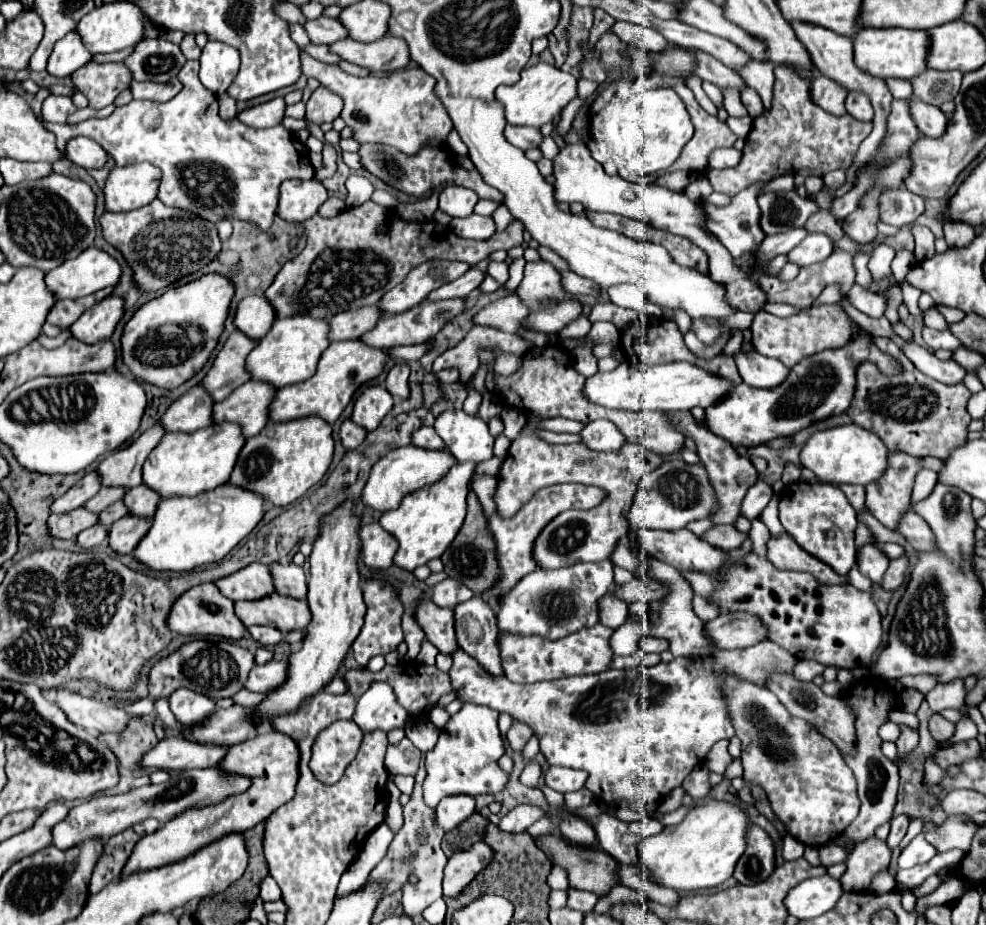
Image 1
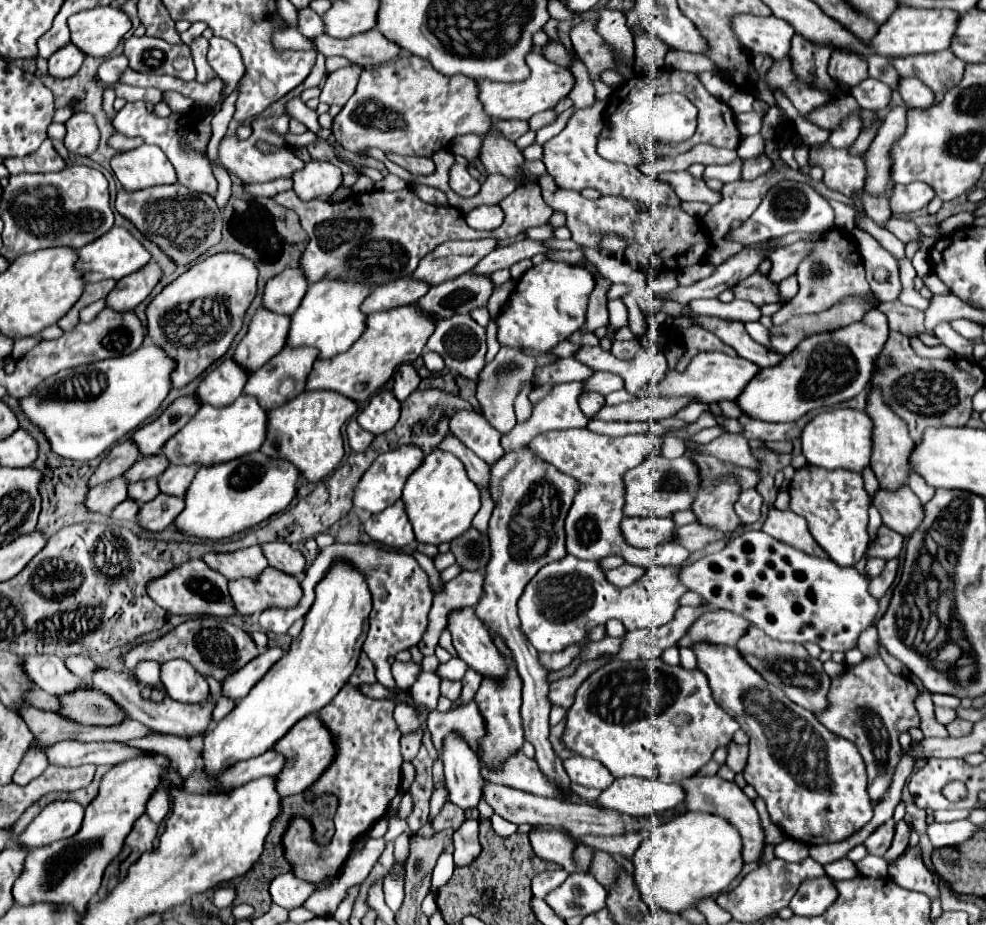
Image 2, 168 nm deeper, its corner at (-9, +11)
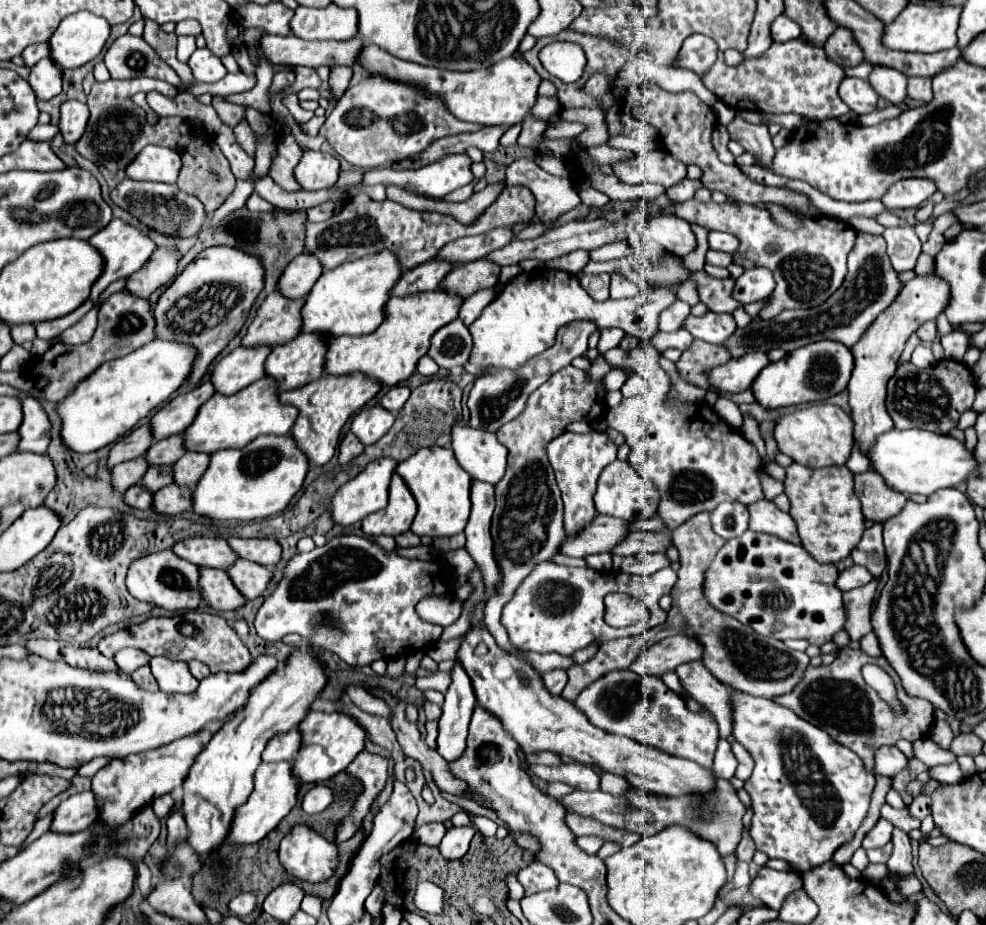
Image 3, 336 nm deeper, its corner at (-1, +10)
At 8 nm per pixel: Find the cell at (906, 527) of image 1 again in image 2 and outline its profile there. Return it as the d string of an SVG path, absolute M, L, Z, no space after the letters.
M907 485L897 491L879 489L873 497L873 505L881 513L883 525L905 537L909 537L923 521L923 503Z

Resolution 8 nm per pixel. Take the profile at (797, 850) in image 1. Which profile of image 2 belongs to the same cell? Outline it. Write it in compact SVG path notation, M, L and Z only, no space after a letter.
M789 837L775 847L775 857L783 859L783 861L801 861L801 859L809 857L809 845Z

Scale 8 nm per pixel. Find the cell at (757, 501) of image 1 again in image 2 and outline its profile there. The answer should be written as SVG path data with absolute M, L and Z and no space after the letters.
M751 489L751 491L743 491L739 501L735 503L735 511L739 515L739 519L745 523L745 525L751 525L759 519L761 515L761 505L763 505L763 497L757 489Z

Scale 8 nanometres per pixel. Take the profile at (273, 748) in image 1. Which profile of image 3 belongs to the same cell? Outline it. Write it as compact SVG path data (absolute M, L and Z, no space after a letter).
M309 712L305 720L299 724L303 734L303 746L293 760L293 772L301 778L301 782L323 782L343 772L355 756L365 748L365 730L359 722L343 712Z

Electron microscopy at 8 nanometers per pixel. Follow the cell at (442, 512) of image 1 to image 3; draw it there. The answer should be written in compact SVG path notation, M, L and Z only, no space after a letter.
M421 448L419 452L415 452L415 456L409 456L407 460L399 462L397 472L403 476L417 500L417 516L411 526L411 530L417 536L437 538L463 532L463 526L467 524L467 516L471 510L469 488L473 476L459 466L451 448Z

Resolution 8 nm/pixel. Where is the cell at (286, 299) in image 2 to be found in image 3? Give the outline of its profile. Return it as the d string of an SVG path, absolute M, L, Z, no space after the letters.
M303 252L295 256L287 266L285 274L279 280L279 290L287 298L305 298L321 274L323 274L323 266L319 264L319 260L309 252Z

